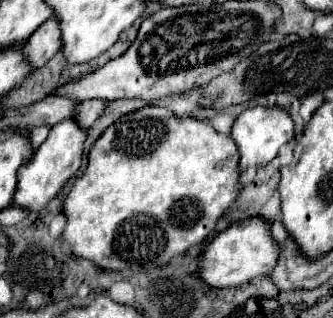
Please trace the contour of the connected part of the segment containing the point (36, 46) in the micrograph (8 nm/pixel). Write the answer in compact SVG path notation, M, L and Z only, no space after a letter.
M56 16L48 18L26 42L26 54L30 54L30 62L34 62L34 68L44 66L60 48L62 32Z

